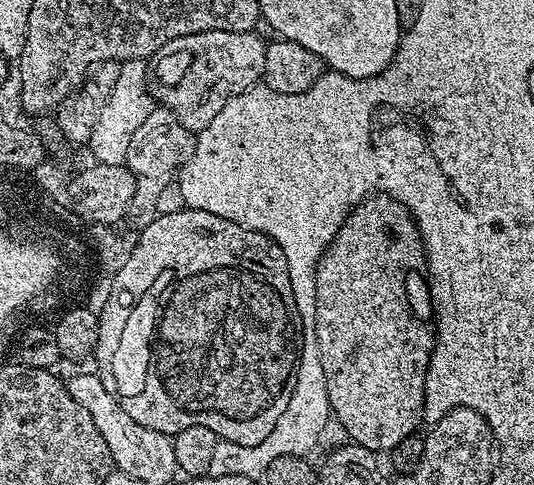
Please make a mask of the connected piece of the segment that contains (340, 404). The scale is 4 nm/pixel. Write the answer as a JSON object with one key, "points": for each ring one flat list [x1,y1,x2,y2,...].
{"points":[[378,193,373,196,367,197,364,201,360,201,357,205,353,207,350,211,350,215,342,223,342,227,334,235,332,242,324,248,324,254,320,256,320,262,316,268,316,336,314,338,314,344,318,347,320,352,320,362,322,363,322,371,324,372,324,382,326,383,326,395,328,396,328,407,331,416,336,416,336,421,341,425,342,428,348,432,347,440,349,442,361,445,367,449,373,451,391,451,398,443,402,443,402,439,413,436,417,432,416,424,421,424,422,418,424,416,424,388,426,387,426,371,428,370,428,364,430,363,430,355,432,354,432,349,436,346,436,334,434,332,433,326,428,325,420,317,415,317,414,314,408,310,408,293,404,290,404,273,408,273,411,269,423,270,426,265,426,254,424,252,424,242,420,240,420,229,416,225,415,219,410,215,410,211,402,203,398,203,393,199,393,197,388,196,386,193]]}

